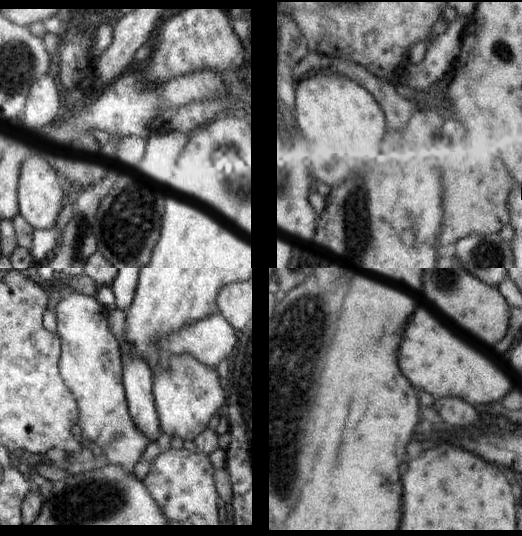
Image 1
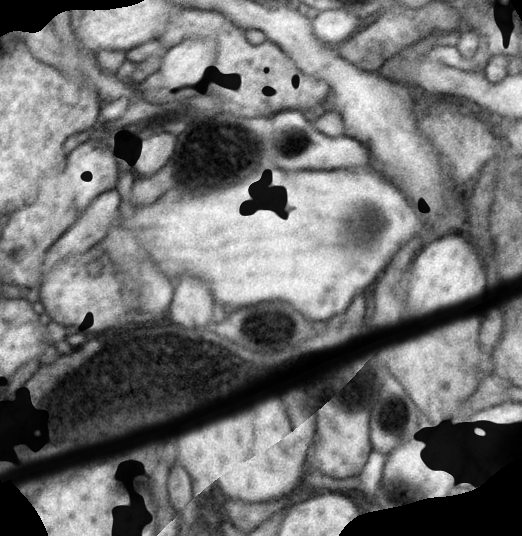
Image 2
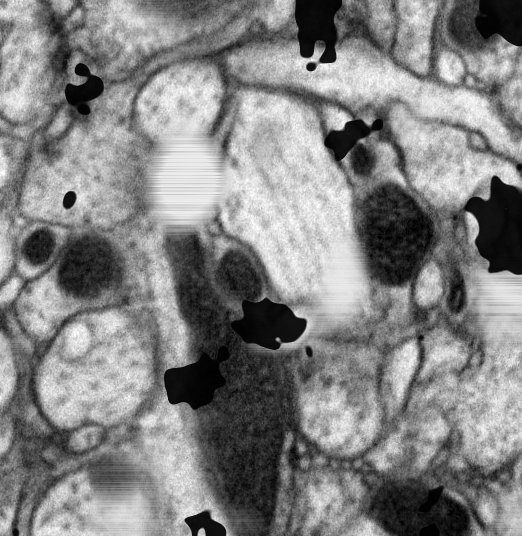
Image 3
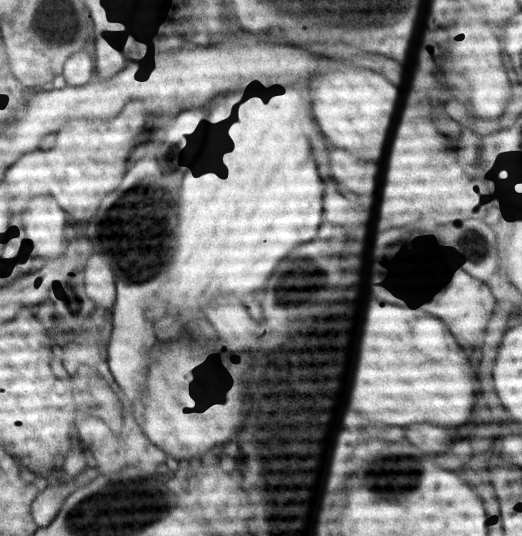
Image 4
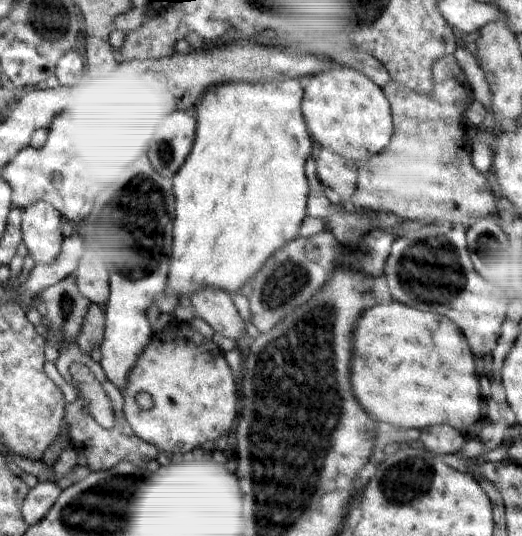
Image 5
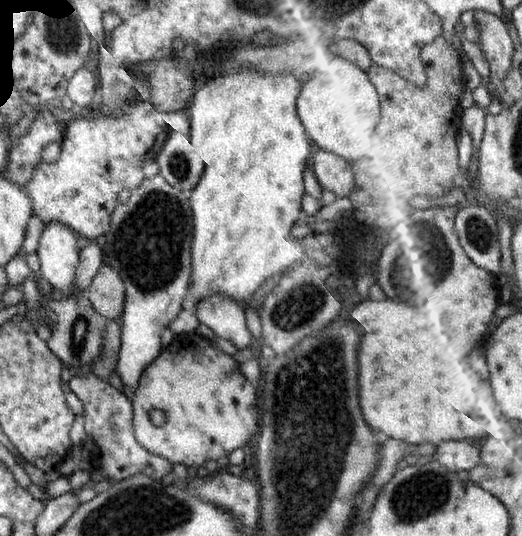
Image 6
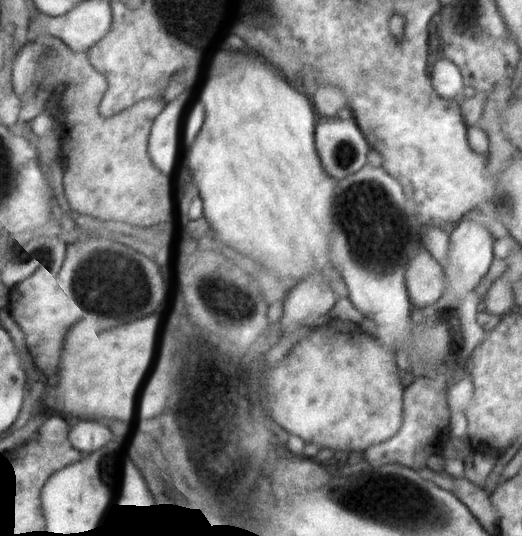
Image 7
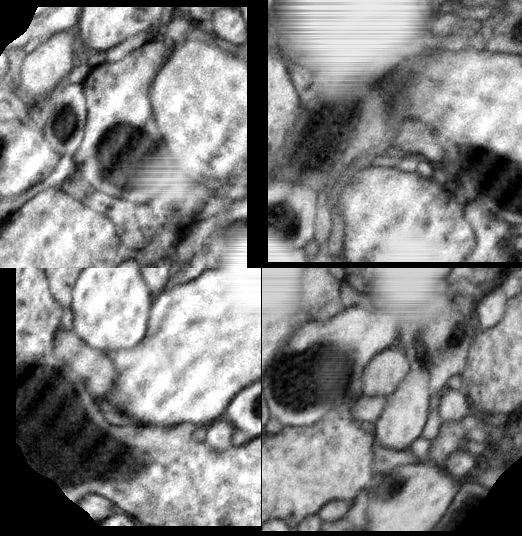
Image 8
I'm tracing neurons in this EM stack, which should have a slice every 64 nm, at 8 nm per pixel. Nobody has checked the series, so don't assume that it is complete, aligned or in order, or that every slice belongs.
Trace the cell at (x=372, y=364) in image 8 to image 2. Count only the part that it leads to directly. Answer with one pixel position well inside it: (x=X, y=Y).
(x=148, y=158)

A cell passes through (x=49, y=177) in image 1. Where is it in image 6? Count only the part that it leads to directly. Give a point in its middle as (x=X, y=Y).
(x=58, y=256)

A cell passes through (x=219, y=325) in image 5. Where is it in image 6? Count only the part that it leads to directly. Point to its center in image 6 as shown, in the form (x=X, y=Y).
(x=226, y=319)

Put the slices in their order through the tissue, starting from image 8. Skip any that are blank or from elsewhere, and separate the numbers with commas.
8, 7, 6, 5, 4, 3, 2, 1

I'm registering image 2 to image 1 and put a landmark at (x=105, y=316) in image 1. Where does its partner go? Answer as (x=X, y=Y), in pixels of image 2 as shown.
(x=108, y=187)

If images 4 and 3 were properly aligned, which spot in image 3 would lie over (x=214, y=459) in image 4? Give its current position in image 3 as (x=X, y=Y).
(x=316, y=457)

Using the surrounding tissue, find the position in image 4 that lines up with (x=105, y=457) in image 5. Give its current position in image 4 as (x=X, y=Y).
(x=114, y=458)

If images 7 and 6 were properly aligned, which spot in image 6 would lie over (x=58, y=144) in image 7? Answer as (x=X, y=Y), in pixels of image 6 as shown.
(x=465, y=116)

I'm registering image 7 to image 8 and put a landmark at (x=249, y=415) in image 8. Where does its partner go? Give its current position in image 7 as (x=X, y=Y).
(x=337, y=138)

